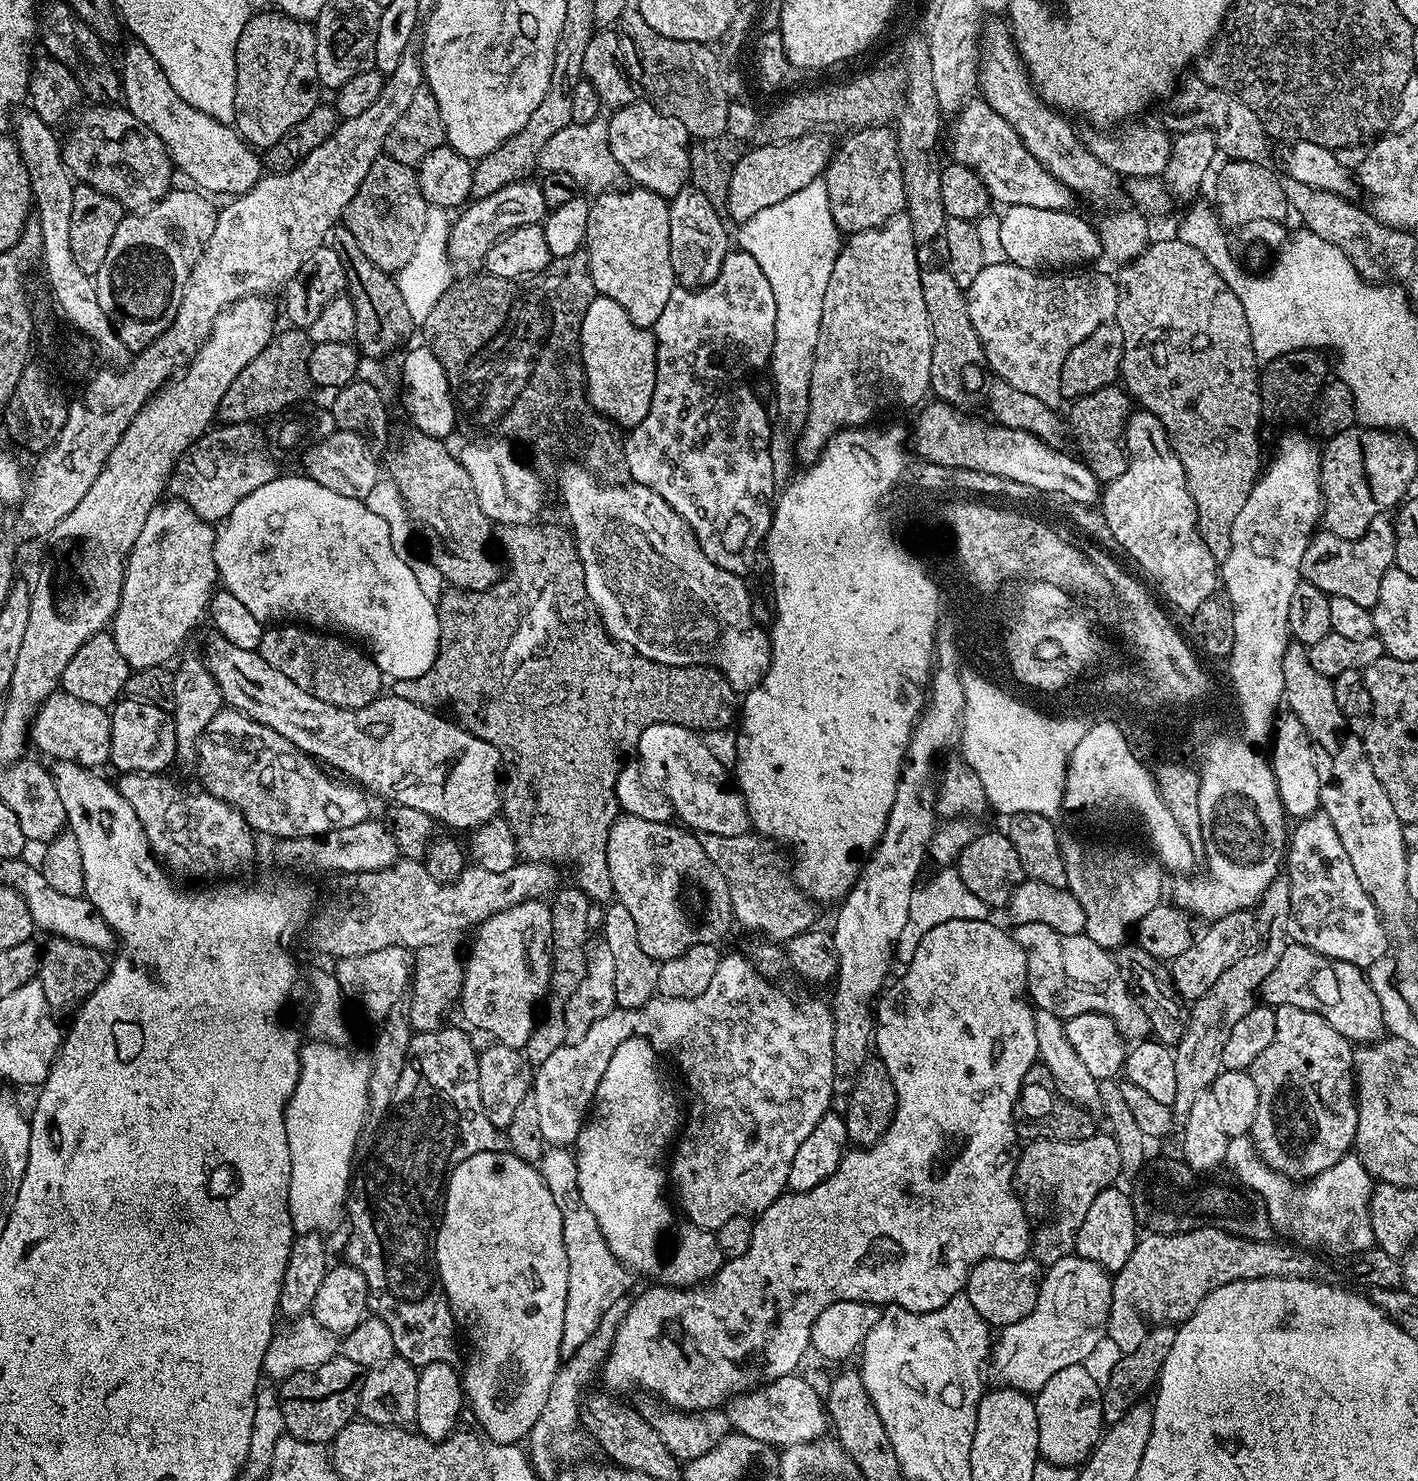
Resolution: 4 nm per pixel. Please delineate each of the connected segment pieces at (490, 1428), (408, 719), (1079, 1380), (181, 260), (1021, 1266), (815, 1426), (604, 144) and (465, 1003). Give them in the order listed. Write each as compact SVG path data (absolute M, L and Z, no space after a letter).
M512 1151L483 1152L474 1154L474 1158L466 1158L448 1177L448 1186L444 1197L444 1214L436 1229L436 1271L440 1284L448 1299L457 1325L468 1335L472 1343L472 1353L468 1356L468 1365L462 1368L464 1395L470 1405L470 1412L476 1415L480 1423L479 1431L494 1444L520 1444L531 1433L538 1422L538 1414L548 1405L547 1396L552 1393L550 1384L558 1375L561 1366L560 1343L562 1342L562 1318L566 1318L566 1286L568 1285L568 1263L566 1262L566 1242L562 1242L562 1213L554 1203L550 1190L546 1190L546 1182L540 1176L539 1167L527 1164Z
M215 634L209 636L208 652L206 651L208 669L210 674L214 674L214 682L218 682L218 690L222 690L222 698L229 709L242 712L250 719L262 722L262 726L270 726L270 730L282 734L282 738L290 738L290 742L294 742L294 746L298 746L298 750L302 750L307 756L311 756L313 760L327 766L329 769L337 768L337 770L332 769L337 773L345 772L348 775L345 777L354 781L361 789L364 789L373 797L376 795L381 796L384 800L389 800L389 805L414 806L414 810L422 810L422 814L431 816L433 821L440 823L441 820L442 823L449 824L452 828L468 828L467 830L483 829L489 820L497 819L498 813L502 808L502 761L500 759L500 751L490 742L478 738L475 734L469 732L467 728L453 722L451 719L449 719L450 721L443 720L439 716L441 714L439 711L424 708L421 704L415 704L414 702L406 702L406 698L398 698L391 694L381 695L374 702L370 702L368 706L362 706L358 710L344 709L331 705L330 702L324 702L321 698L308 694L297 683L286 678L285 674L274 670L257 651L242 650L242 646L234 646L234 642L226 642L226 638Z
M1083 1364L1058 1370L1040 1392L1035 1393L1038 1414L1038 1446L1040 1455L1049 1464L1083 1465L1092 1454L1106 1428L1102 1410L1102 1386L1086 1374Z
M173 187L155 204L125 215L124 220L118 222L118 230L114 230L110 250L106 250L106 259L96 271L94 279L98 302L116 327L118 338L130 350L146 347L174 322L180 303L184 300L184 288L192 277L192 268L202 254L210 234L214 234L217 205L212 205L208 201L211 199L203 191L188 188Z
M1034 1258L1022 1260L980 1260L970 1270L966 1295L970 1306L982 1314L990 1326L1002 1329L1007 1324L1018 1322L1034 1310L1040 1300L1042 1265Z
M800 1374L770 1380L767 1384L733 1396L727 1401L726 1411L728 1423L735 1431L769 1446L805 1444L811 1440L819 1440L825 1435L830 1424L821 1393L819 1396L812 1389L811 1382L803 1380Z
M597 118L585 124L571 123L558 130L558 134L554 134L554 138L550 138L546 146L542 146L538 168L544 174L570 174L577 189L585 193L592 192L591 194L609 191L615 185L612 183L623 181L624 178L622 168L618 166L608 145L608 120L604 118Z
M543 899L523 900L518 906L494 913L475 929L472 949L466 952L464 960L464 981L458 1001L458 1012L464 1015L463 1023L469 1029L485 1032L495 1043L523 1050L532 1037L532 1003L540 1000L549 991L548 983L552 973L552 909Z

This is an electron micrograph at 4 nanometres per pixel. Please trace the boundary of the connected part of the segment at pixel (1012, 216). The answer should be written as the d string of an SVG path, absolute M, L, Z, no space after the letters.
M1014 206L1013 208L1008 208L1005 211L1005 216L1000 220L1000 248L1004 251L1003 259L1010 264L1017 264L1023 268L1030 268L1033 270L1068 270L1071 264L1084 264L1080 266L1088 266L1091 260L1101 259L1102 249L1100 247L1100 236L1096 233L1095 227L1090 223L1087 224L1080 216L1075 216L1075 211L1065 210L1059 212L1058 210L1038 210L1038 206Z

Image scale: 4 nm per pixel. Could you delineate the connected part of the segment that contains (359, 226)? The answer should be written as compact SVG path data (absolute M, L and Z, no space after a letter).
M381 155L370 166L366 178L362 178L362 186L350 198L344 207L343 227L358 238L358 246L362 246L362 254L374 262L382 271L395 274L400 271L410 258L414 258L414 250L418 250L418 242L422 238L422 230L426 226L426 218L430 205L423 197L417 180L417 169L410 164L394 162L394 158Z

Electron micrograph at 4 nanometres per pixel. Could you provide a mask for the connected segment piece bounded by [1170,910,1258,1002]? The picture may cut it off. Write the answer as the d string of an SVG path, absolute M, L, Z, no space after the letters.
M1248 910L1231 912L1225 916L1213 919L1209 924L1212 925L1201 936L1199 933L1193 939L1190 950L1178 954L1178 958L1170 961L1170 968L1172 968L1171 987L1174 989L1177 997L1183 998L1188 1002L1194 1002L1198 998L1202 998L1202 994L1206 994L1206 990L1210 990L1210 986L1214 986L1214 982L1218 982L1220 975L1239 956L1244 955L1246 949L1258 936L1256 917Z

